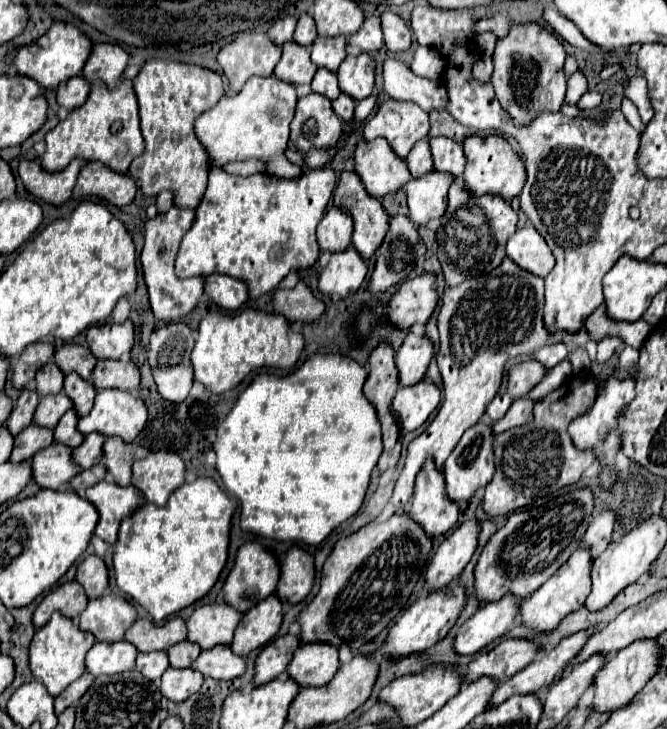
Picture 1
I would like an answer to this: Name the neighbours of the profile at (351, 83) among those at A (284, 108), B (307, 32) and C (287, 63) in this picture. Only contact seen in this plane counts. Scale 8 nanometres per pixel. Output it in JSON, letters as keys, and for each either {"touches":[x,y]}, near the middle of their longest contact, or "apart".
{"A":"apart","B":"apart","C":"apart"}

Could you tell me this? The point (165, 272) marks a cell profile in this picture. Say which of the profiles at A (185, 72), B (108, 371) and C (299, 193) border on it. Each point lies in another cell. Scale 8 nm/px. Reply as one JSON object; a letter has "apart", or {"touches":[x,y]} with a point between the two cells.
{"A":{"touches":[183,207]},"B":"apart","C":{"touches":[177,252]}}

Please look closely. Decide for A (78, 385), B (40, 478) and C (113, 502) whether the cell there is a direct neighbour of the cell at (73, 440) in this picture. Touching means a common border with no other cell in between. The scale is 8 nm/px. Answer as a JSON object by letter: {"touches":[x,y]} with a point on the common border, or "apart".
{"A":{"touches":[75,413]},"B":{"touches":[63,444]},"C":"apart"}

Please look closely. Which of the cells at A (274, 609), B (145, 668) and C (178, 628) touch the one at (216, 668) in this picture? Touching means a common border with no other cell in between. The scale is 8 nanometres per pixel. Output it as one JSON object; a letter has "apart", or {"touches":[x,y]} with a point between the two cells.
{"A":{"touches":[235,653]},"B":"apart","C":"apart"}

